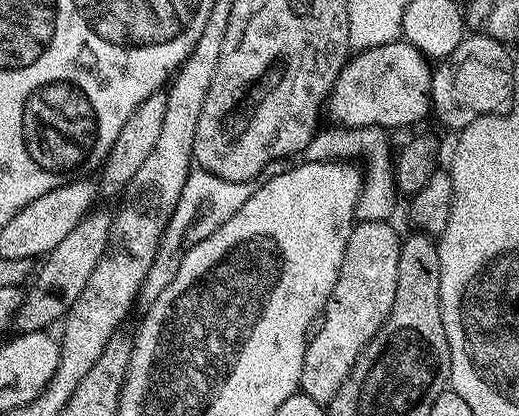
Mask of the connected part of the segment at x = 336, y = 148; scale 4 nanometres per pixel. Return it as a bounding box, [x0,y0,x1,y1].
[303,126,398,222]

